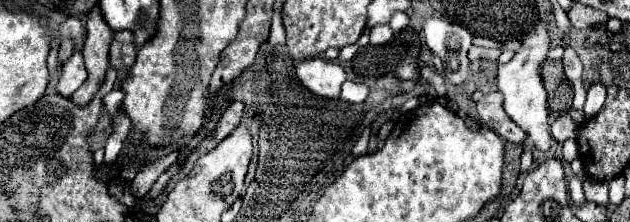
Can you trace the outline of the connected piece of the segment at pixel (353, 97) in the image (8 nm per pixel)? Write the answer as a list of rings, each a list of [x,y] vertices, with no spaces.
[[[346,81],[342,85],[342,93],[340,99],[348,101],[348,103],[362,103],[368,97],[369,88],[362,83],[354,83],[354,81]]]

